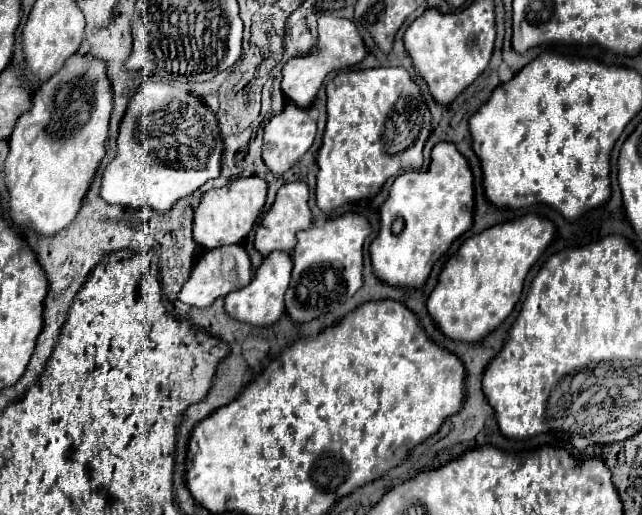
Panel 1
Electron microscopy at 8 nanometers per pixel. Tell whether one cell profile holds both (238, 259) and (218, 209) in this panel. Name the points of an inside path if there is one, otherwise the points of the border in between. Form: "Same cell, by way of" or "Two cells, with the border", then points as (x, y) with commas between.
Two cells, with the border (208, 250), (217, 247), (222, 247), (223, 245), (243, 243)

